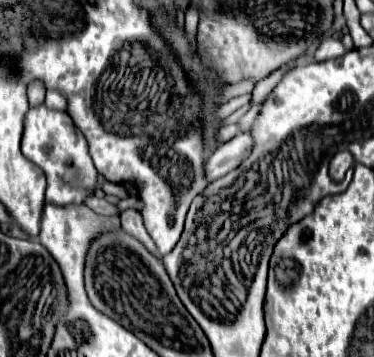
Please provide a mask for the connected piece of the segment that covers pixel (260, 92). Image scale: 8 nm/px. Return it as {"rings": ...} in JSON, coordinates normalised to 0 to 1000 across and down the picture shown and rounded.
{"rings":[[[794,168],[783,171],[770,185],[757,188],[754,193],[733,199],[717,216],[687,232],[674,255],[674,291],[698,291],[722,263],[727,249],[733,249],[733,244],[738,244],[738,238],[751,227],[759,204],[765,204],[770,193],[789,188],[791,179]]]}

